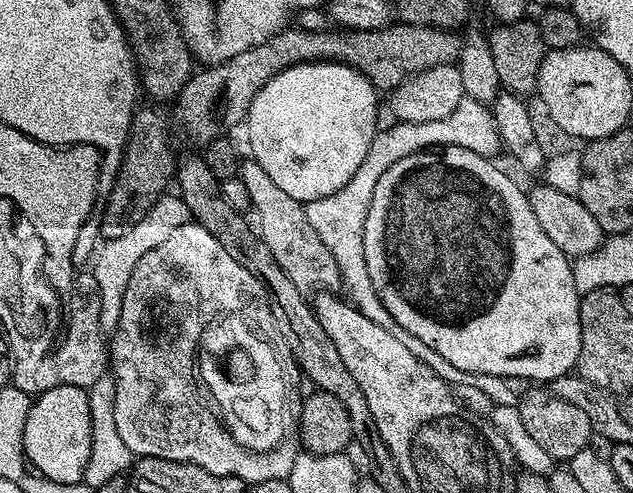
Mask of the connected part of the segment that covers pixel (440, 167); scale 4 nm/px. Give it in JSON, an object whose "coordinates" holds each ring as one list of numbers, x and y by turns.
{"coordinates":[[463,147,421,151,418,155,404,157,404,161,396,161,396,165,376,181,376,193,372,193,372,205,364,221,364,261,368,264,368,277,372,277,377,302,384,305,386,315,396,317,412,337,424,341,428,349,436,349,444,361,456,365,459,373,467,371,470,377,495,375,498,379,539,379,542,382,539,384,546,385,552,379,571,374,580,357,580,296,574,284,572,259,556,249,548,233,540,229,540,221,536,221,536,213,532,213,529,194,521,191,494,162,493,158,477,155]]}

